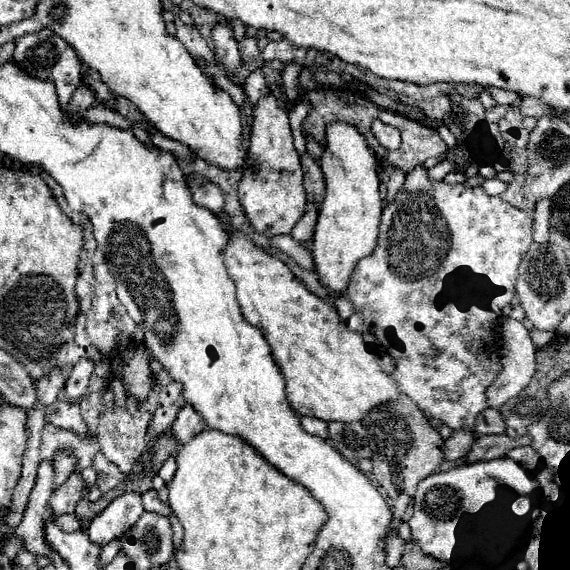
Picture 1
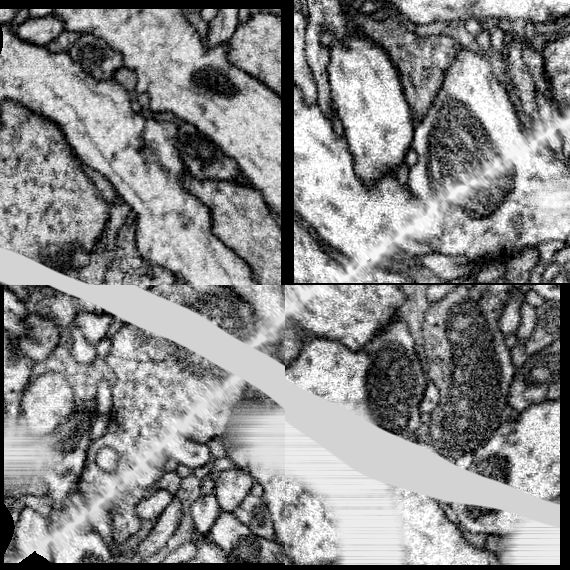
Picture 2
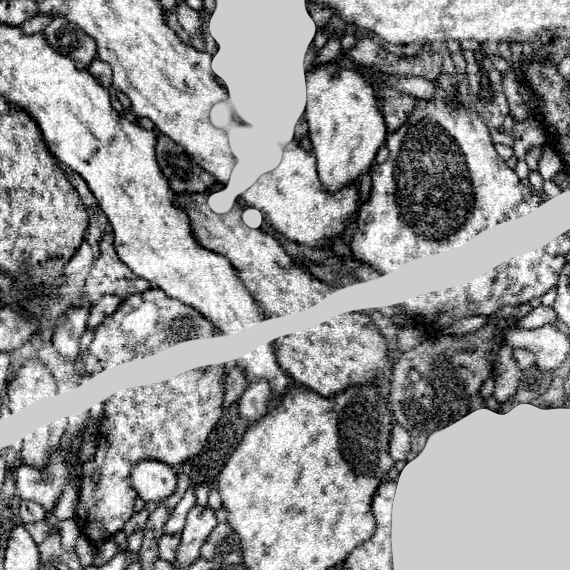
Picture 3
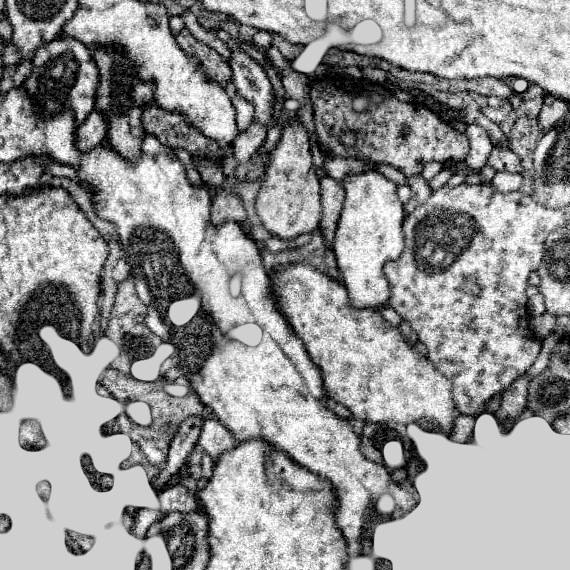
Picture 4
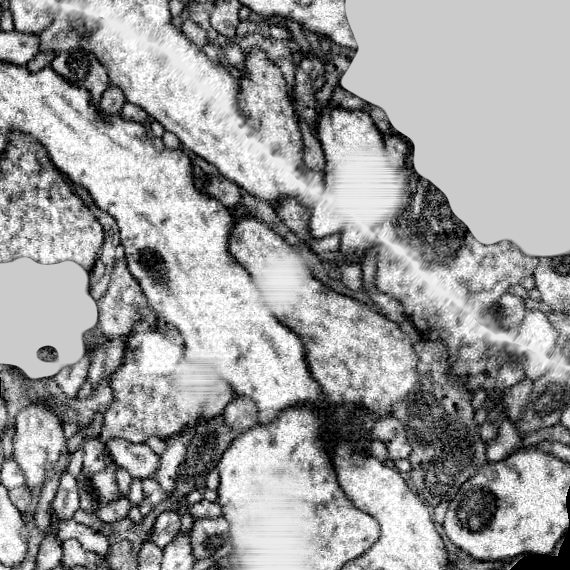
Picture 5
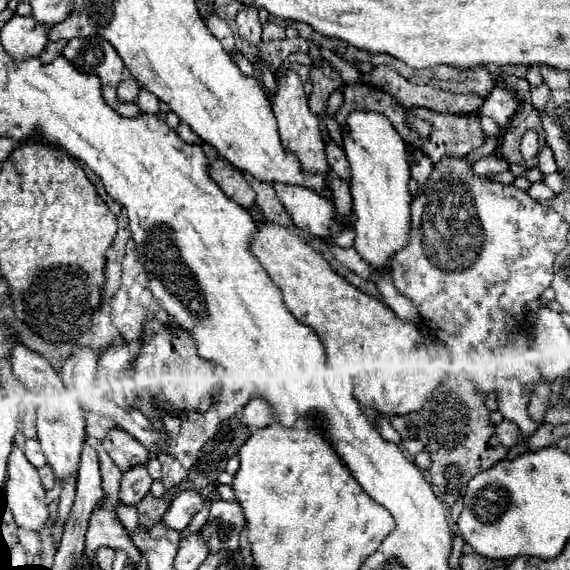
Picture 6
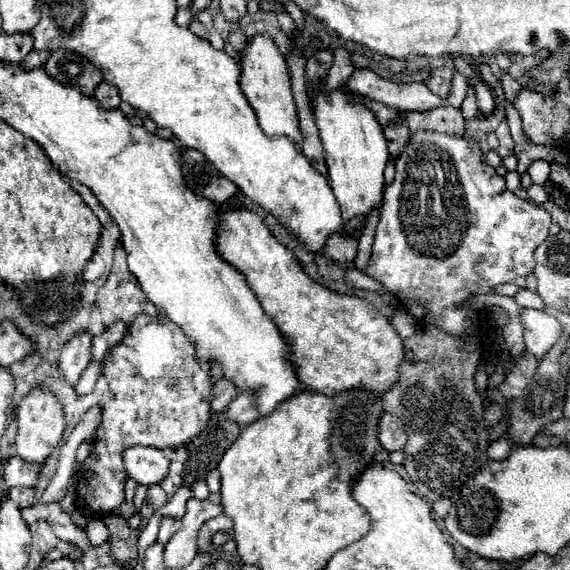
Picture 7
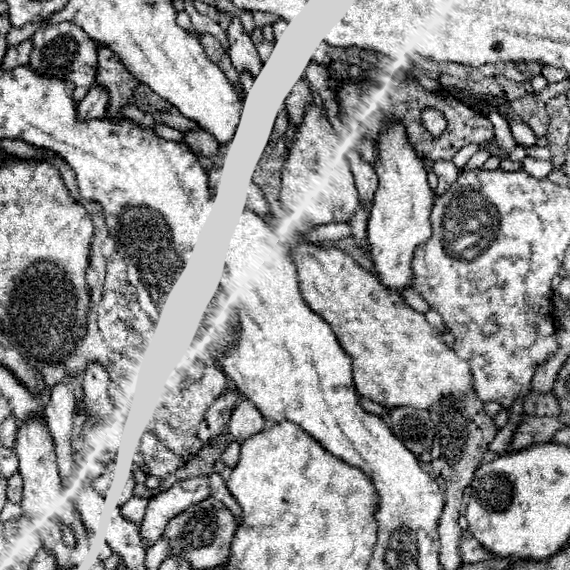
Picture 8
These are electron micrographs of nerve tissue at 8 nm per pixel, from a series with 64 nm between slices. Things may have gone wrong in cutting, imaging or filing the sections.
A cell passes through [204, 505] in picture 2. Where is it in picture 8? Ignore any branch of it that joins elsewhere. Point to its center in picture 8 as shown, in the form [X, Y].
[186, 494]

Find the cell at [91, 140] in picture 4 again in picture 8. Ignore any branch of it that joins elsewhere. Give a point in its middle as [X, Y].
[94, 107]

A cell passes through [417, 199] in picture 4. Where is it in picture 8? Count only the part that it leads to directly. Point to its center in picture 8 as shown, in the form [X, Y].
[446, 171]

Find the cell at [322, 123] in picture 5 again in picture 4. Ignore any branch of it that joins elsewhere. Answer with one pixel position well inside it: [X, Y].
[370, 231]

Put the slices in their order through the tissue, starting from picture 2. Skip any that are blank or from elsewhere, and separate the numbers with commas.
2, 3, 7, 5, 6, 1, 8, 4

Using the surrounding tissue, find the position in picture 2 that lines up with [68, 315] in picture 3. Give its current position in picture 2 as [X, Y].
[84, 331]

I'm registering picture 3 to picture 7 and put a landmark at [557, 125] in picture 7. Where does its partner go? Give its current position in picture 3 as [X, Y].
[562, 116]

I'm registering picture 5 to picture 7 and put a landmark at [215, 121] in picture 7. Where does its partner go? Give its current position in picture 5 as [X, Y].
[216, 126]

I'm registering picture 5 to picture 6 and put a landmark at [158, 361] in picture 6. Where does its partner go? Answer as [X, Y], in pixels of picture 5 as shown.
[145, 369]

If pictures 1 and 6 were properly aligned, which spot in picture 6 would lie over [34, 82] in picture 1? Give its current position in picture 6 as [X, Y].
[77, 82]

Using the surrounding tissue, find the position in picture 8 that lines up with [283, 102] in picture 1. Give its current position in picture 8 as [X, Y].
[324, 99]

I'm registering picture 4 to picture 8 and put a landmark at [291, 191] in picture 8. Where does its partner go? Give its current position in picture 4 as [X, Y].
[265, 191]

